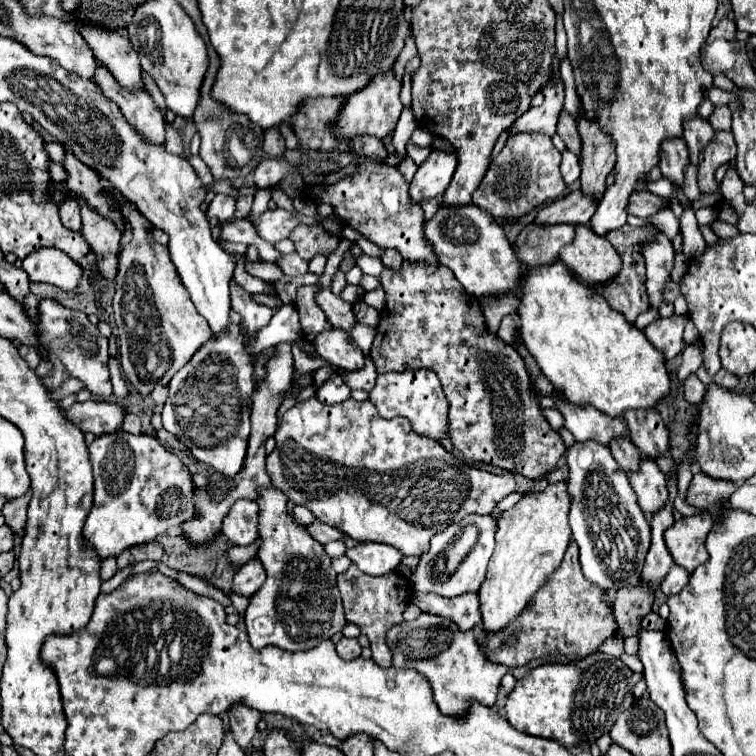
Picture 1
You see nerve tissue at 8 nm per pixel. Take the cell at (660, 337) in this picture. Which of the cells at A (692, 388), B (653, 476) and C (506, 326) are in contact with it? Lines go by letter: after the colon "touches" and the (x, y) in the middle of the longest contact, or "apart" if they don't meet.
A: apart
B: apart
C: apart

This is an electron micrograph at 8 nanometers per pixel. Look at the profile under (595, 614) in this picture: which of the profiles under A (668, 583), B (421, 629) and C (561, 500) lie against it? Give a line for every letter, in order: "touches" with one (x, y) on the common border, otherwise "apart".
A: apart
B: touches (486, 654)
C: touches (532, 596)

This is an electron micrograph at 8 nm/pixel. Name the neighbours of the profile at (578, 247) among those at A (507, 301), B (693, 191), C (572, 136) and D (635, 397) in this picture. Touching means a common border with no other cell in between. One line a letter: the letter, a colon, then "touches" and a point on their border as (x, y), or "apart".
A: apart
B: apart
C: apart
D: touches (572, 271)

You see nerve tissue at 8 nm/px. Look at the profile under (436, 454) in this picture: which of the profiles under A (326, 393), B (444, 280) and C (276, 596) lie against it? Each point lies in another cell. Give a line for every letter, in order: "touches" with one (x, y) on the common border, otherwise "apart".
A: touches (330, 404)
B: touches (464, 459)
C: touches (280, 491)

